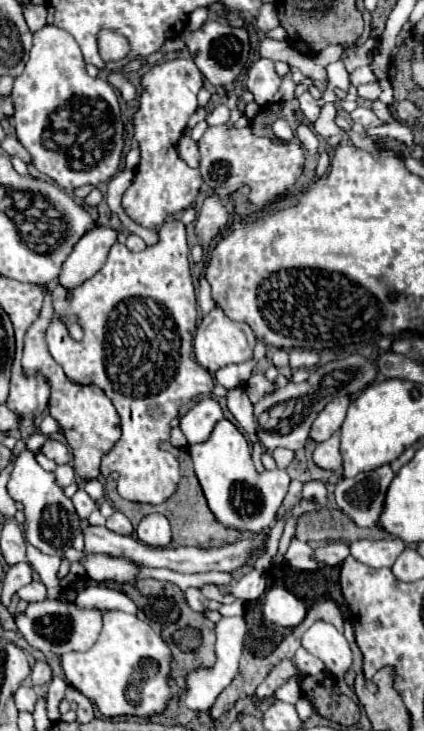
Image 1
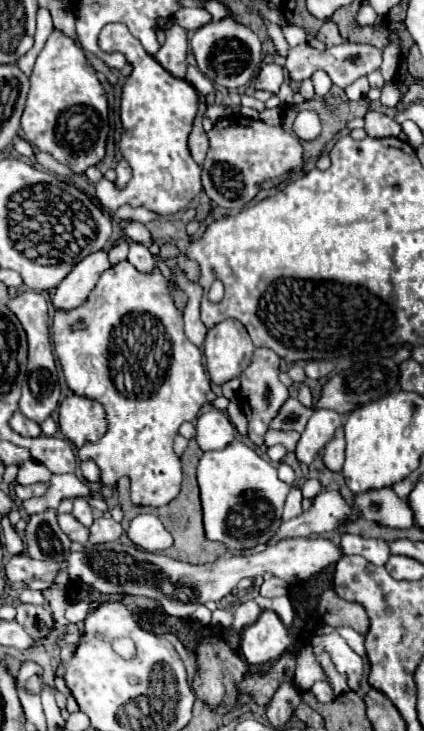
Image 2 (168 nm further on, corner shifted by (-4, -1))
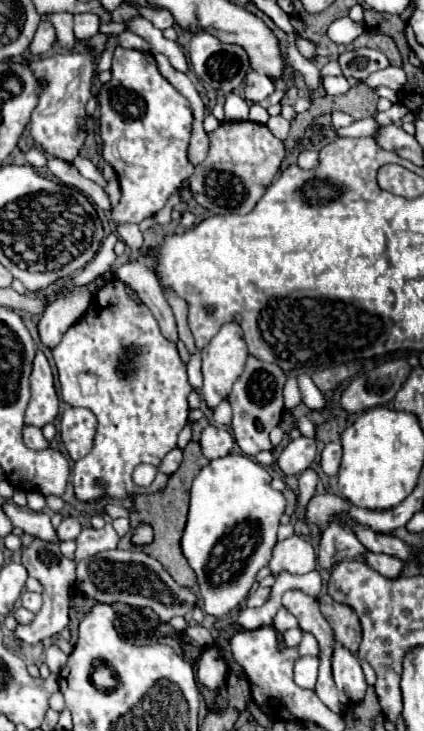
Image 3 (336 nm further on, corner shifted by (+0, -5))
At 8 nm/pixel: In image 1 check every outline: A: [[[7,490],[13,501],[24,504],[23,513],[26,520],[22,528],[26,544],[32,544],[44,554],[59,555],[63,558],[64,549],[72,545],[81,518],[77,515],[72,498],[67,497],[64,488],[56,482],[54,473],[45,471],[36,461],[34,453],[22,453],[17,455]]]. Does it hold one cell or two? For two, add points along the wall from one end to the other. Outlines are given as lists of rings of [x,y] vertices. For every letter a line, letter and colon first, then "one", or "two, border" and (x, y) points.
A: one

